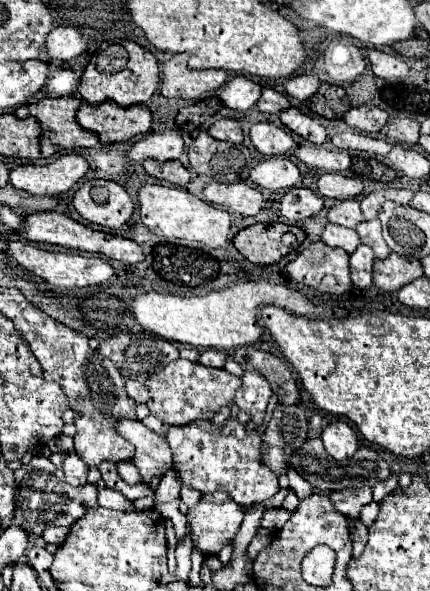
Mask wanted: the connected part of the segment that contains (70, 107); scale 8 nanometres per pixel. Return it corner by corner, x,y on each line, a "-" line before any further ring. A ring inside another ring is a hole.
42,98
36,104
24,104
16,110
18,118
34,116
42,126
42,138
50,144
72,150
72,148
90,148
98,144
96,134
82,130
76,124
76,110
80,100
76,98

